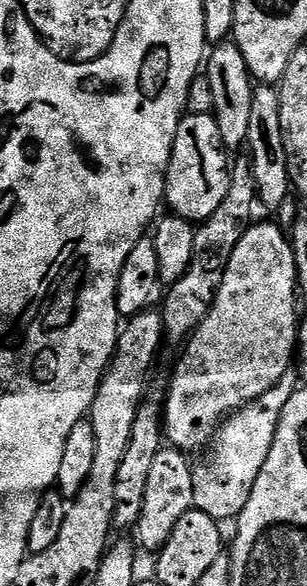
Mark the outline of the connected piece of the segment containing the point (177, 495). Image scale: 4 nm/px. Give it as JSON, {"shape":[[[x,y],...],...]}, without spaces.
{"shape":[[[164,445],[153,461],[153,470],[149,472],[149,481],[145,484],[145,505],[133,528],[134,542],[142,550],[144,547],[151,553],[158,553],[165,541],[169,541],[169,533],[173,533],[177,521],[194,508],[193,463],[187,459],[190,458],[179,448]]]}

